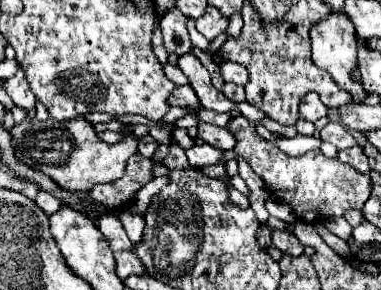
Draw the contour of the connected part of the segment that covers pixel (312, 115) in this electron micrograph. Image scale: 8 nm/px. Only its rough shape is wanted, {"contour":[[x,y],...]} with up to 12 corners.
{"contour":[[309,92],[299,106],[299,118],[317,122],[327,106],[315,92]]}

